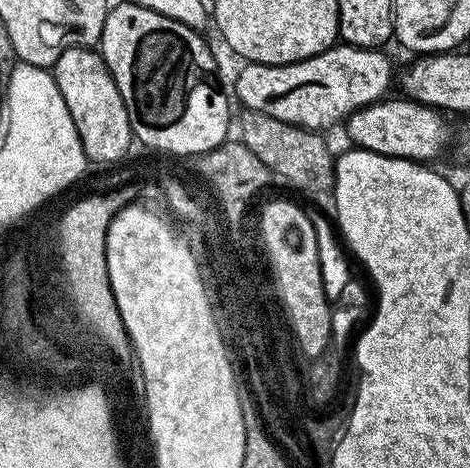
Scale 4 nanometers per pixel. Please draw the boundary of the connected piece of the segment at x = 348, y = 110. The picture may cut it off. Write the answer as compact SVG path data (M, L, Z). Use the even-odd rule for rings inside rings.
M337 43L324 52L293 64L248 62L237 80L234 96L249 109L305 129L326 131L388 94L393 67L385 54L382 50Z

